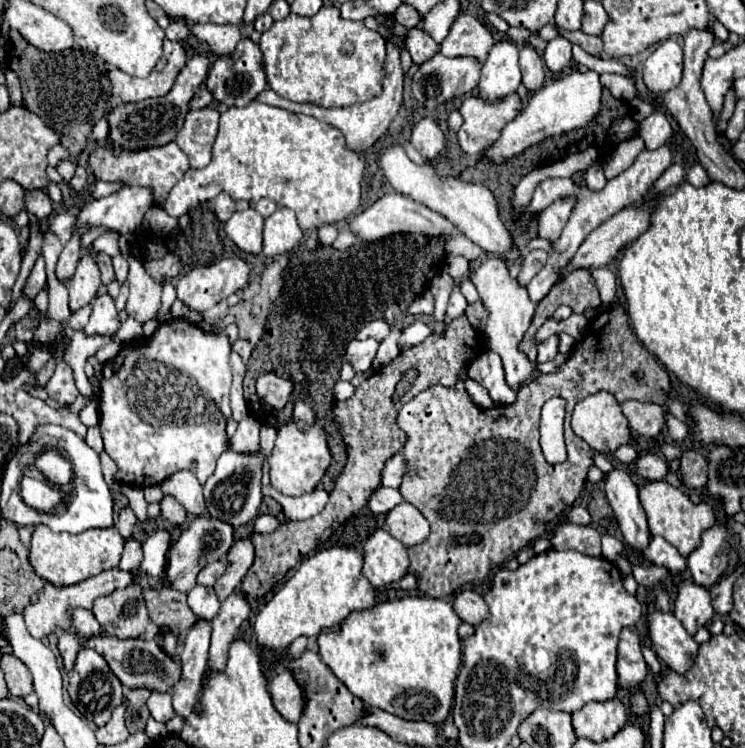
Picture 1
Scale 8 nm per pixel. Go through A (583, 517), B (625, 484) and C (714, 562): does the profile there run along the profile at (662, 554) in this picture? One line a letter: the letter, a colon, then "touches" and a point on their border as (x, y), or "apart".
A: apart
B: touches (646, 545)
C: touches (686, 565)

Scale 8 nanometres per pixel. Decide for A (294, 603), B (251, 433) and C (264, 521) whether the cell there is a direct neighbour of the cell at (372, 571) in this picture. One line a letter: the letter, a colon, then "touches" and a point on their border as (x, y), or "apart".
A: touches (364, 575)
B: apart
C: apart

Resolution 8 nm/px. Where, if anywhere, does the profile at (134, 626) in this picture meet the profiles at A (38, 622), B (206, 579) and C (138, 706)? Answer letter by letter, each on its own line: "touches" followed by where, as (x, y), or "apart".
A: touches (110, 593)
B: apart
C: apart

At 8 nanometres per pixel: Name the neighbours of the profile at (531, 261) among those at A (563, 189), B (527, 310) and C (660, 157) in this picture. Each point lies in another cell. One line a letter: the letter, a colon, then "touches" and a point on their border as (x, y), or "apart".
A: apart
B: touches (520, 284)
C: touches (537, 272)

